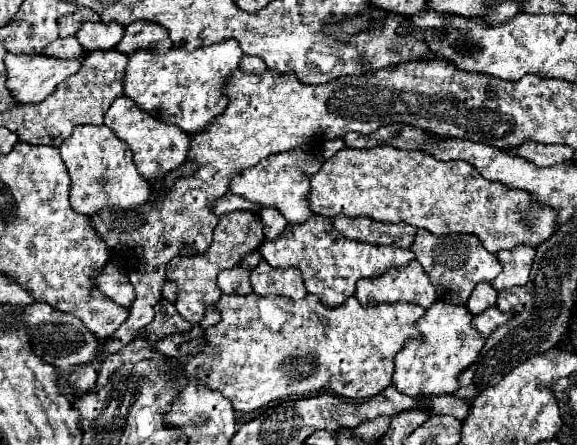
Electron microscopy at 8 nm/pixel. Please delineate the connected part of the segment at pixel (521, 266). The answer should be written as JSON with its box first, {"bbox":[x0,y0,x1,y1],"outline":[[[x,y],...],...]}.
{"bbox":[492,244,536,290],"outline":[[[520,244],[510,250],[500,250],[498,260],[502,262],[502,272],[498,278],[492,280],[492,286],[496,290],[512,288],[512,286],[524,286],[532,268],[536,256],[536,248]]]}

